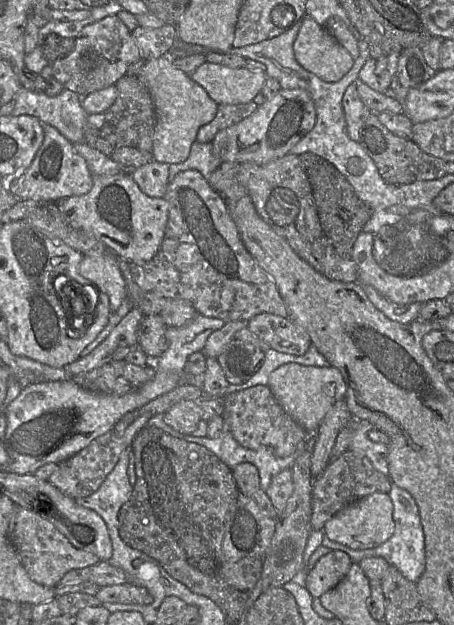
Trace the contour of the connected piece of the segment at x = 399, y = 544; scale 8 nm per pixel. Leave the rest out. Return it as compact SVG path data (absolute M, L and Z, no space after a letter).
M391 481L391 489L388 493L393 503L393 520L395 530L393 535L382 545L364 550L354 550L340 543L330 540L326 535L323 537L322 545L333 550L340 550L347 553L354 563L360 562L366 557L382 557L389 565L396 567L409 581L416 583L425 570L425 546L424 533L421 525L418 506L411 494L395 485Z

